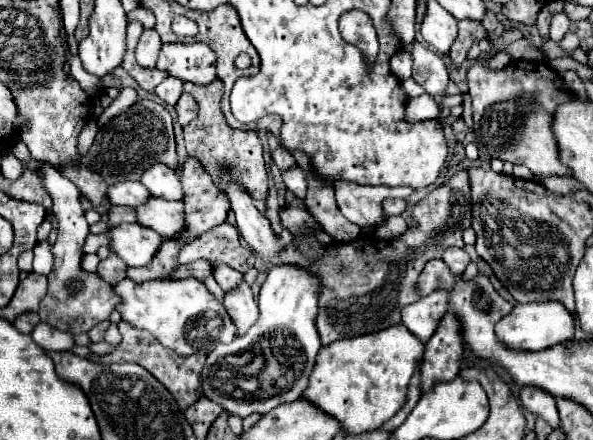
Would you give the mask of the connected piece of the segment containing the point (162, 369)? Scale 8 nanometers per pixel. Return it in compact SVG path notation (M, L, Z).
M119 322L119 332L123 336L121 344L117 346L115 352L107 354L107 356L99 356L99 358L93 358L95 362L101 362L101 364L113 364L113 362L137 362L139 366L143 366L145 370L149 370L171 394L173 398L177 400L177 406L181 410L193 406L201 396L201 370L203 370L203 364L205 364L205 356L203 354L193 354L193 356L179 356L175 354L173 350L157 344L157 340L153 340L153 336L149 336L149 332L145 330L139 330L139 328L133 328L131 324L127 322Z

